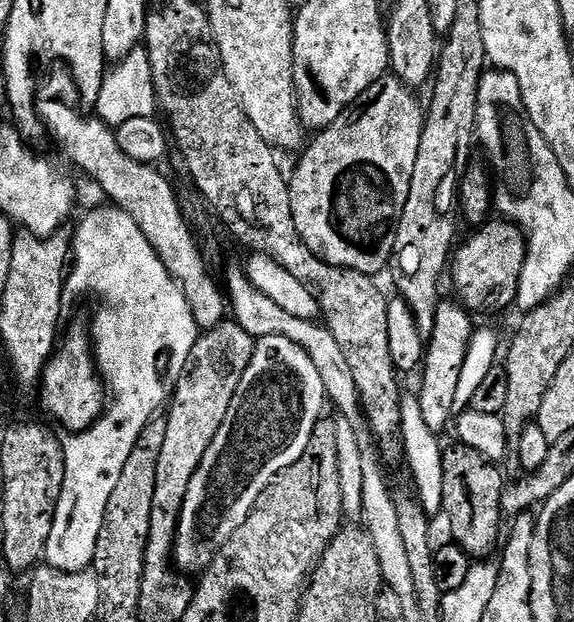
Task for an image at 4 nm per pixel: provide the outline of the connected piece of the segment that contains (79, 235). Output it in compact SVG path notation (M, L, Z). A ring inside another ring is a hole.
M108 207L109 209L93 209L81 221L81 226L76 226L73 239L71 242L71 268L67 273L65 282L65 291L70 298L85 297L90 293L93 297L101 300L101 306L97 309L97 314L93 317L93 325L91 324L91 344L93 346L93 355L98 374L107 390L108 401L107 408L101 414L99 420L89 429L84 429L81 433L74 433L64 438L65 446L65 478L63 479L63 491L59 495L59 503L55 507L55 519L51 523L51 539L47 539L47 547L45 548L44 564L51 569L58 569L64 573L83 573L92 566L95 559L95 545L99 543L99 531L103 531L103 515L107 515L107 503L111 499L111 491L115 491L115 483L119 483L119 475L123 475L123 466L127 463L127 458L131 456L131 451L135 448L135 443L139 443L139 435L143 435L143 427L147 427L147 423L155 416L162 412L163 406L167 401L167 389L165 393L165 381L161 378L161 360L165 357L168 349L181 349L188 351L191 347L195 347L199 336L199 330L195 323L195 315L191 315L191 307L187 303L187 299L183 295L180 285L173 280L173 276L167 271L167 267L159 259L159 255L155 251L155 247L151 247L151 243L147 239L147 235L143 235L143 231L139 227L139 223L135 223L135 219L128 211L116 207Z

